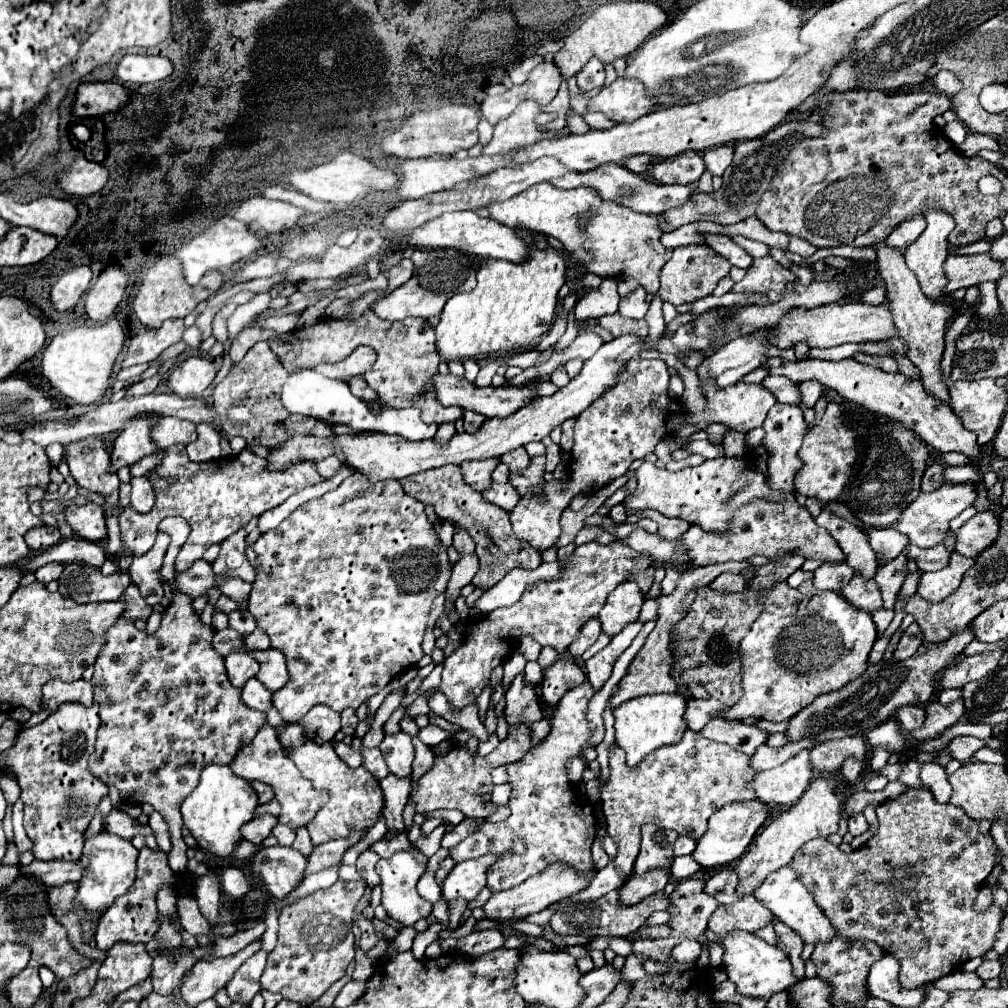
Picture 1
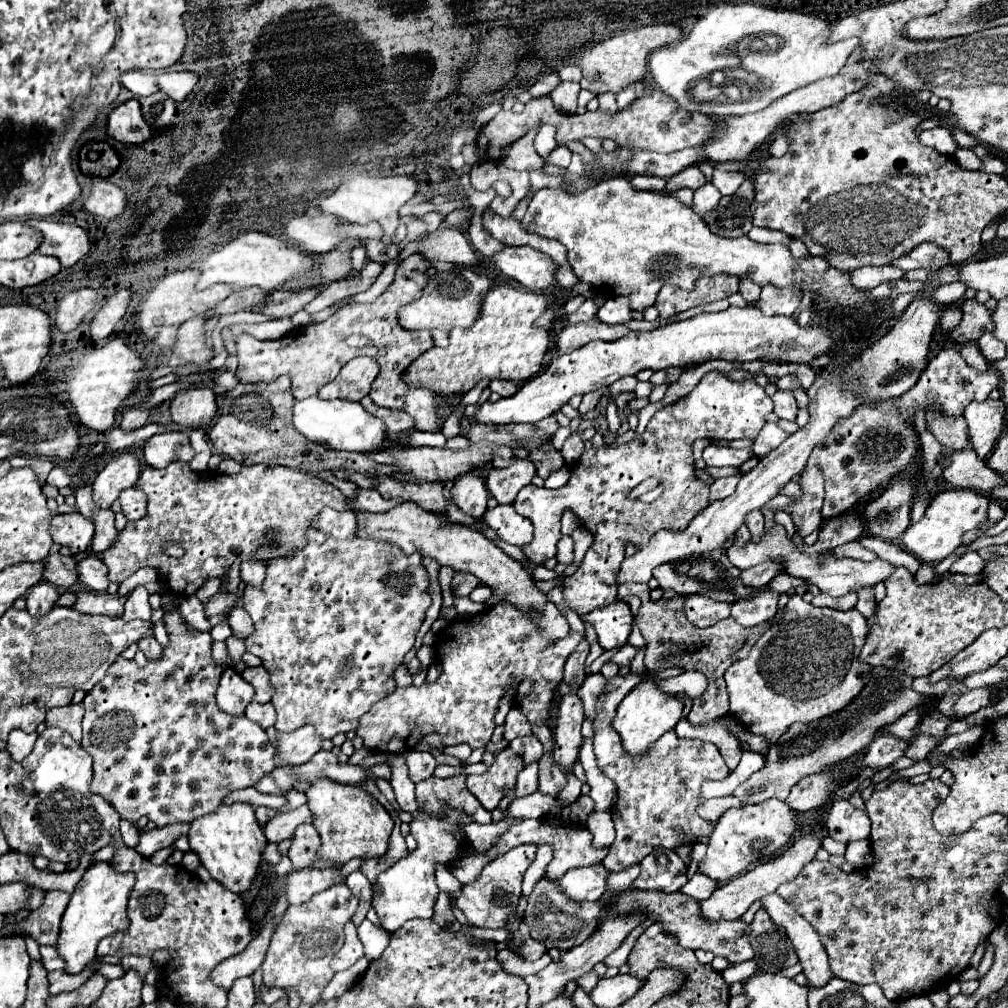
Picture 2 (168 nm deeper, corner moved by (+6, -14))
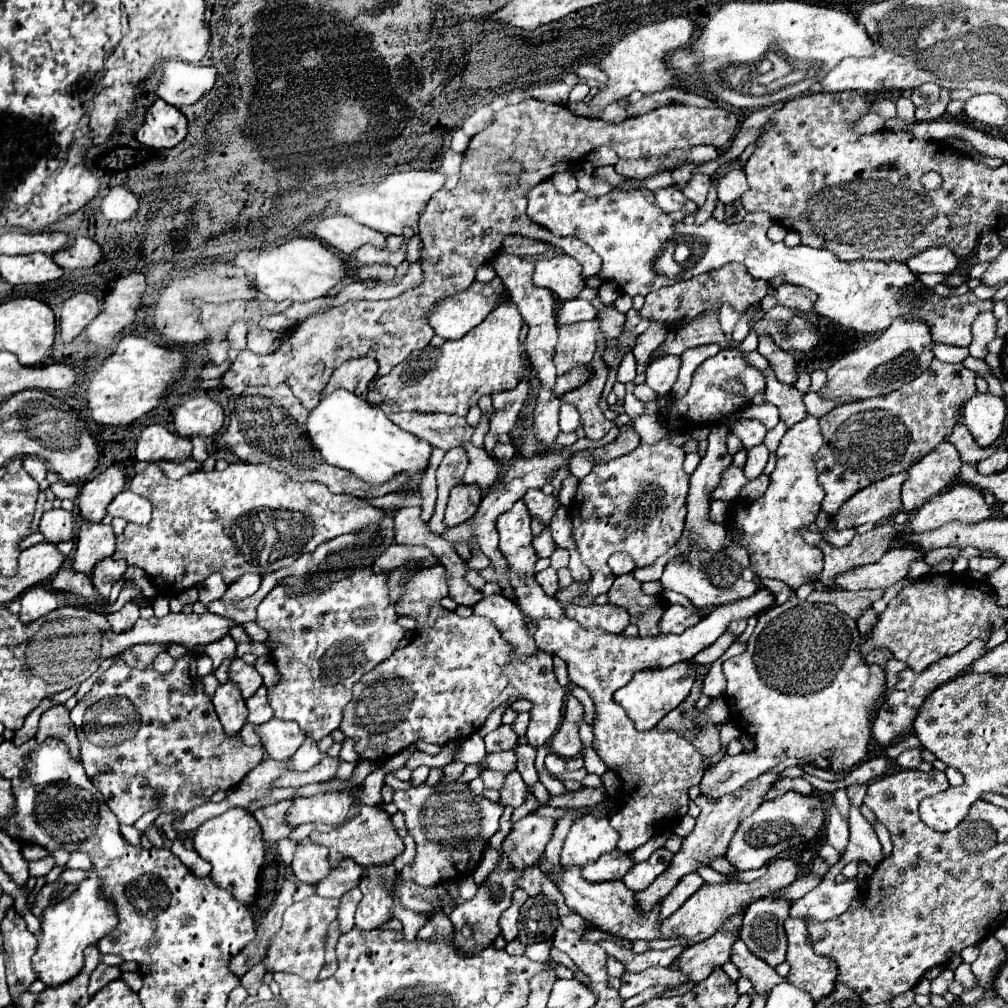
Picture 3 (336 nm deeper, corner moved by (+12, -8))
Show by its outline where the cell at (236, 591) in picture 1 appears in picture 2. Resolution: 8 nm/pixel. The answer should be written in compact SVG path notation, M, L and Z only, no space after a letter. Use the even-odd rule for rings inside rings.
M235 607L229 615L229 625L233 629L233 635L235 637L247 637L251 631L253 631L253 625L251 625L251 619L247 615L247 611L243 607Z

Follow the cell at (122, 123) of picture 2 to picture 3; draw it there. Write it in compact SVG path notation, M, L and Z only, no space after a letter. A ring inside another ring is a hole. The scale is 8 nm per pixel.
M157 99L145 115L143 127L135 133L135 139L153 149L171 149L187 137L187 117L173 105Z

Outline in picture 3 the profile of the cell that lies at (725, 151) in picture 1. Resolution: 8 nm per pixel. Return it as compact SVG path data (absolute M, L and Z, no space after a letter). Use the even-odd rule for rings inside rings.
M741 169L729 171L717 181L717 195L719 195L719 201L725 205L733 205L735 201L739 201L747 189L749 189L747 177Z

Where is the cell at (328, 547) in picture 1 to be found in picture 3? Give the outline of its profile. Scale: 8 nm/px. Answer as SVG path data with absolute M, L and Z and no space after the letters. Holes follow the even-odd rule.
M359 569L351 577L333 581L319 591L309 591L299 597L289 597L289 589L279 585L259 603L257 625L269 631L265 645L269 647L271 657L281 673L281 681L269 689L275 717L297 721L303 733L313 741L321 741L339 727L343 707L351 701L351 687L359 681L359 677L363 677L363 673L369 673L375 665L385 661L405 635L405 629L397 625L395 605L389 601L387 593L387 573L373 575L371 569Z

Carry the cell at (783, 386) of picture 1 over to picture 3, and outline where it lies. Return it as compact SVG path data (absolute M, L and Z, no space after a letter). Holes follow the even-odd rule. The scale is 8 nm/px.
M767 369L763 375L767 381L767 391L765 391L767 403L773 403L779 407L779 417L787 425L787 429L793 427L795 423L803 421L807 417L803 393L799 393L793 385L779 383L773 369Z

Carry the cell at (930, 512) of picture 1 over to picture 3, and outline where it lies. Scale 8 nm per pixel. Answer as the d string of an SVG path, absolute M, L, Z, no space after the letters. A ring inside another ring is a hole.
M957 485L947 493L931 497L915 511L909 527L915 533L939 529L947 521L983 521L995 515L995 509L985 503L983 493L971 485Z

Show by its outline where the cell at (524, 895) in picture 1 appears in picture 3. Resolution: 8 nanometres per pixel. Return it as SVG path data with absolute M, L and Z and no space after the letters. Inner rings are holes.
M619 849L599 857L595 863L589 863L583 867L583 877L587 881L613 881L623 879L633 869L633 853L619 853Z

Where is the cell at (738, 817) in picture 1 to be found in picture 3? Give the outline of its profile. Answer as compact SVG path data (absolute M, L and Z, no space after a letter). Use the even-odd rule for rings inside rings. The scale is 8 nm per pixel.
M789 791L775 801L761 803L753 815L749 815L747 819L741 821L739 829L735 831L735 835L731 839L731 845L729 845L725 857L739 871L759 869L767 861L779 857L781 853L789 851L789 849L797 849L797 847L813 841L819 835L823 821L825 821L825 813L823 813L823 803L819 797Z

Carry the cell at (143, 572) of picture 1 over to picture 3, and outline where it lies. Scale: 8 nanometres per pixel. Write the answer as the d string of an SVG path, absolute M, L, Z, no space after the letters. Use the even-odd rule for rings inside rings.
M127 603L123 609L109 613L107 619L109 619L109 625L115 633L123 633L123 631L131 629L135 625L135 621L139 619L139 607L133 603Z

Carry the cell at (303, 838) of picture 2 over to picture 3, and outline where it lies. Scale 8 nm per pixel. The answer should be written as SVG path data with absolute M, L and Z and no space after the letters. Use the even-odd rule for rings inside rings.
M303 839L295 853L291 869L301 883L315 887L315 881L321 881L331 871L329 853L325 847L311 843L311 839Z

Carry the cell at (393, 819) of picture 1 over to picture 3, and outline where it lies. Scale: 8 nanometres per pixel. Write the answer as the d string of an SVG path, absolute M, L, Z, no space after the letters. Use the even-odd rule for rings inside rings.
M367 867L367 877L361 881L359 889L363 899L357 907L355 927L357 929L381 929L391 919L391 893L381 885L381 879L393 879L395 867Z

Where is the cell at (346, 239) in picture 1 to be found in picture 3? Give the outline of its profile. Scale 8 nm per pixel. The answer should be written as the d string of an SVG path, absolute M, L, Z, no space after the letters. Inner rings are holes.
M345 215L313 219L311 223L315 227L315 237L319 237L323 243L327 243L343 253L353 253L365 243L371 243L377 249L387 247L387 237L383 233L377 233L375 229L365 227Z

